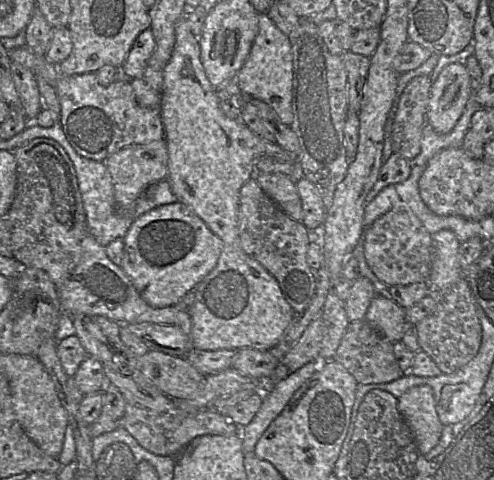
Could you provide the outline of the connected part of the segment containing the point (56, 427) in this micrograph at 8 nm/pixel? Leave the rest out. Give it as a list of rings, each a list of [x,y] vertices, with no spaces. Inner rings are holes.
[[[2,355],[3,370],[11,392],[13,413],[28,439],[44,454],[58,458],[61,453],[68,414],[54,384],[36,356]]]

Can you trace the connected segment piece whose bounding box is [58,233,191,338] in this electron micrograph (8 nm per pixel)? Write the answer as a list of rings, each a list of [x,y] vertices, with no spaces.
[[[90,233],[81,240],[80,261],[66,284],[59,288],[58,297],[63,314],[102,316],[120,325],[154,323],[172,329],[171,334],[179,338],[188,338],[191,332],[189,314],[175,307],[155,308],[147,304],[120,266],[104,257],[104,248]]]

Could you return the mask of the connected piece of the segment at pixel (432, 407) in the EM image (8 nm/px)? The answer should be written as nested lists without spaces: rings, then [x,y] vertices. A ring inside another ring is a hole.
[[[420,386],[408,390],[398,398],[398,408],[413,434],[419,455],[426,455],[438,444],[444,427],[436,411],[436,402],[432,388]]]

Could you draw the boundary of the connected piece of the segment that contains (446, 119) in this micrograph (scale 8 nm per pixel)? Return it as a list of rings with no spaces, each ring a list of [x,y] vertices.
[[[450,64],[432,83],[428,103],[427,123],[439,134],[452,131],[474,94],[465,65]]]

